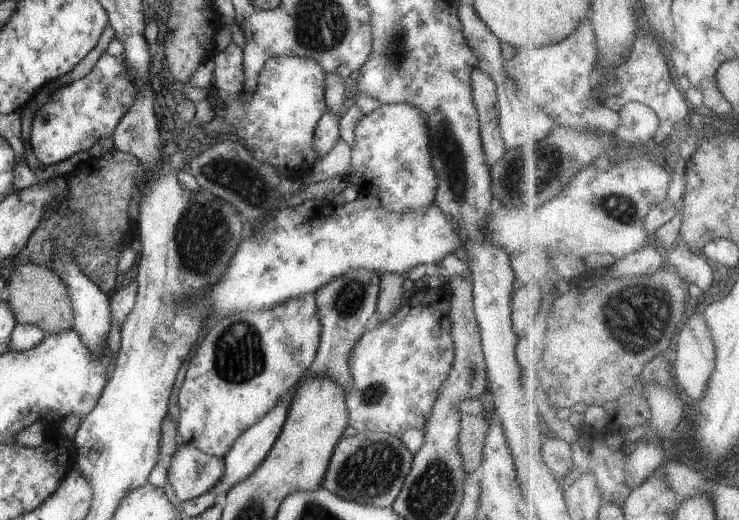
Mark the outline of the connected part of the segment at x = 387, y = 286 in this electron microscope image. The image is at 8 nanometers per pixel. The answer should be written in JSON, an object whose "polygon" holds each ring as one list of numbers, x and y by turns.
{"polygon":[[382,273,379,275,379,295,377,300,377,311,380,324,392,316,394,310,398,310,405,293,406,274]]}

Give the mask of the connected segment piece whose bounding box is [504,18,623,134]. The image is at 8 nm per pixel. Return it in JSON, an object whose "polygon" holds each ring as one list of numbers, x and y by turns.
{"polygon":[[590,18,569,39,556,45,538,48,521,48,507,61,505,72,514,81,521,99,528,103,536,101,557,120,558,127,575,129,596,127,616,134,623,118,610,107,600,107,593,98,596,87,595,76,599,65,600,51,597,32]]}

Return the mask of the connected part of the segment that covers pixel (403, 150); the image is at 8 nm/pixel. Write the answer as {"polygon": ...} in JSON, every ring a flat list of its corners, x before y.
{"polygon":[[388,103,365,114,355,129,351,168,345,176,360,193,377,195,392,212,406,212,434,204,438,173,433,168,429,128,423,112,410,103]]}

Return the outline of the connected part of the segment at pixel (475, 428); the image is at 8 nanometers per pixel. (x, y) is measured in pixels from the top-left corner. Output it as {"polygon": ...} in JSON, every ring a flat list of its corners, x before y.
{"polygon":[[462,414,458,446,466,473,471,473,473,470,481,468,483,464,483,448,488,431,488,416,484,414]]}

